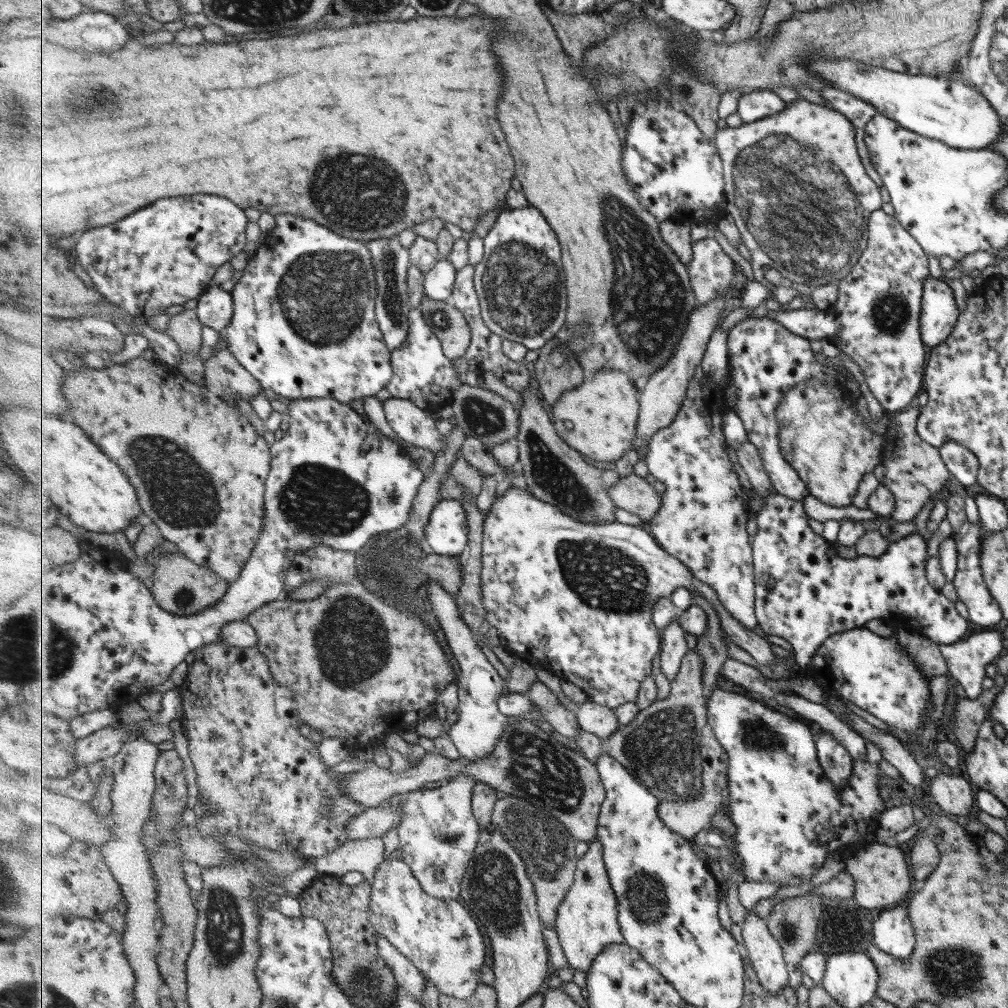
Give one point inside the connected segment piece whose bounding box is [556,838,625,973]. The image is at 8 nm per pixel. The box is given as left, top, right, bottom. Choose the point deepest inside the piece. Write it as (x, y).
(587, 924)

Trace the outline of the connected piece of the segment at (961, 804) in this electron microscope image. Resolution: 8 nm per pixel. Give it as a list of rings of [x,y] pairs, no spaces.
[[[956,772],[937,773],[930,781],[929,794],[933,802],[949,814],[973,816],[975,807],[971,786]]]

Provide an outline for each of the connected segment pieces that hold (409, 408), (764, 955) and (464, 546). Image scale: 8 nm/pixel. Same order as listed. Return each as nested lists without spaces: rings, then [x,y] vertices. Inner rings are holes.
[[[390,397],[383,402],[383,410],[392,430],[413,449],[426,448],[437,454],[447,448],[446,437],[439,432],[436,420],[414,401]]]
[[[755,910],[748,912],[741,925],[744,946],[753,960],[759,981],[771,996],[779,996],[789,984],[786,950]]]
[[[443,499],[437,503],[431,514],[429,523],[425,525],[425,540],[429,548],[435,554],[441,556],[451,556],[460,558],[465,556],[470,546],[470,520],[467,509],[463,507],[463,502],[454,499]]]

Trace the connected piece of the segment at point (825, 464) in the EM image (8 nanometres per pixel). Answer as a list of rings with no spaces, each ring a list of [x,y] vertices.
[[[807,380],[790,390],[778,408],[782,452],[806,482],[811,496],[833,507],[851,505],[863,475],[882,462],[883,434],[871,431],[863,423],[863,417],[841,387],[829,390],[822,382]]]

